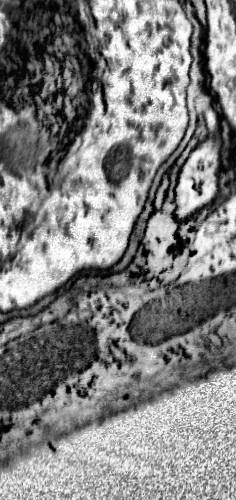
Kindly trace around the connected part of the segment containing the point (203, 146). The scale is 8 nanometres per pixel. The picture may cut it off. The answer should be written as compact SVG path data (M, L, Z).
M210 108L210 110L206 110L204 118L206 118L206 126L208 126L208 136L206 136L206 140L198 142L198 146L190 152L188 160L184 162L184 166L182 166L182 170L178 174L178 184L174 188L174 204L176 204L174 218L178 222L188 220L194 212L198 212L206 204L210 204L218 194L218 170L220 170L220 140L218 140L220 124L218 124L218 112L214 108Z

